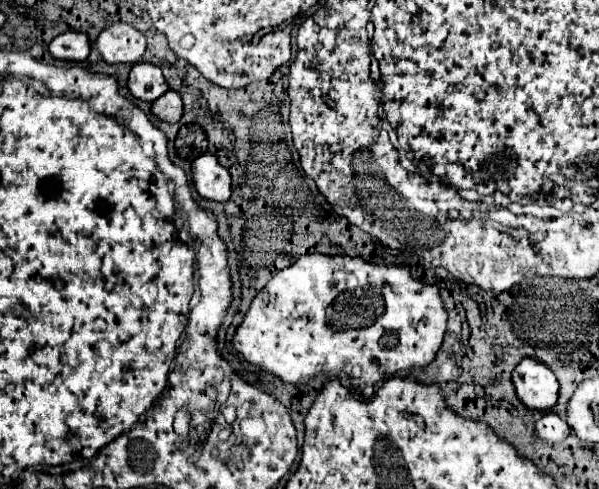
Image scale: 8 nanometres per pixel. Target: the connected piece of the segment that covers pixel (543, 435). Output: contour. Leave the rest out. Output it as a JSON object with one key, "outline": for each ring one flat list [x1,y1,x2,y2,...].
{"outline":[[547,412,537,424,535,424,535,436,547,442,561,442,569,436,571,428,565,420,561,420,555,412]]}

